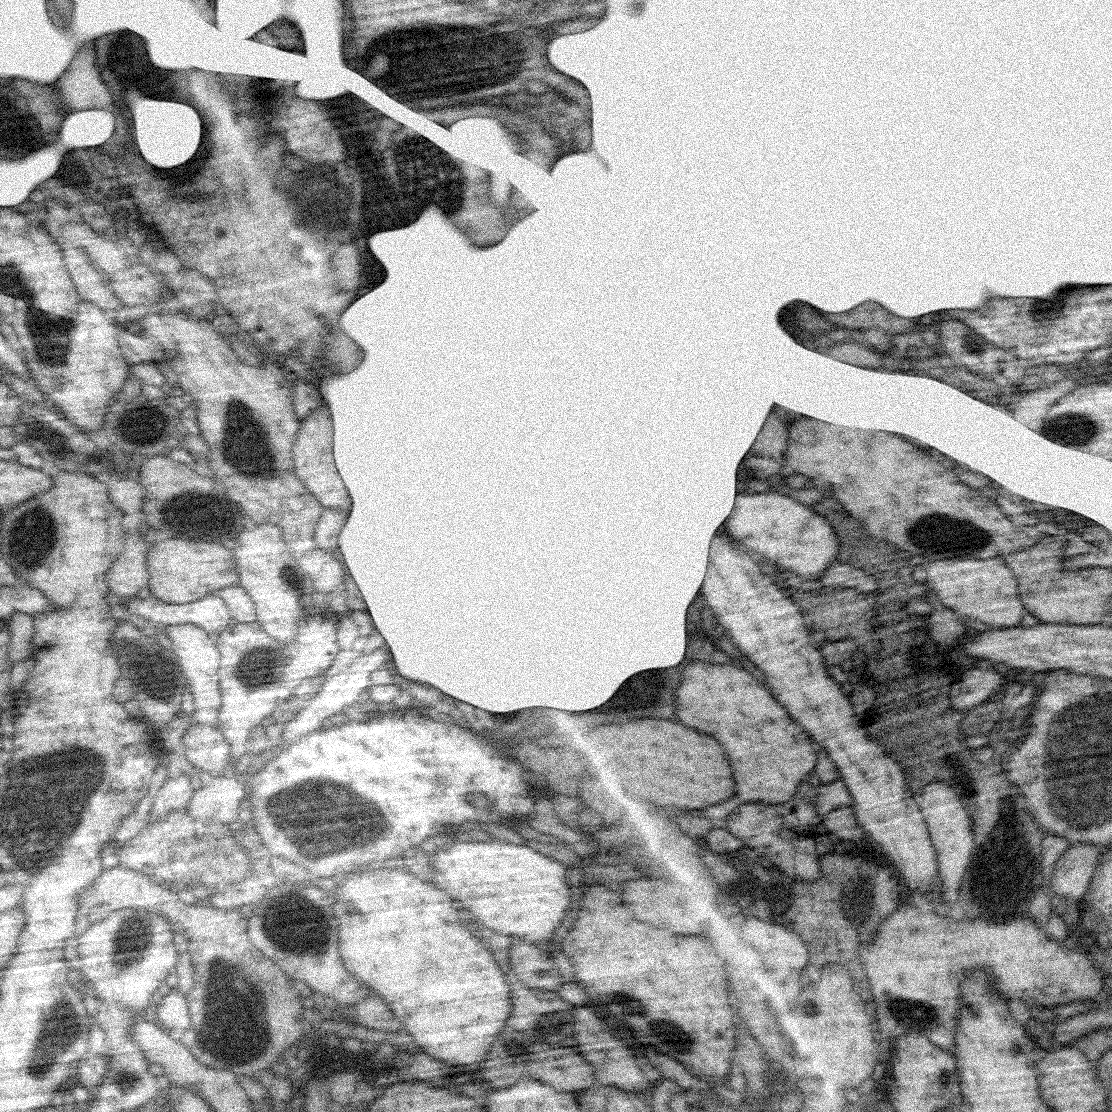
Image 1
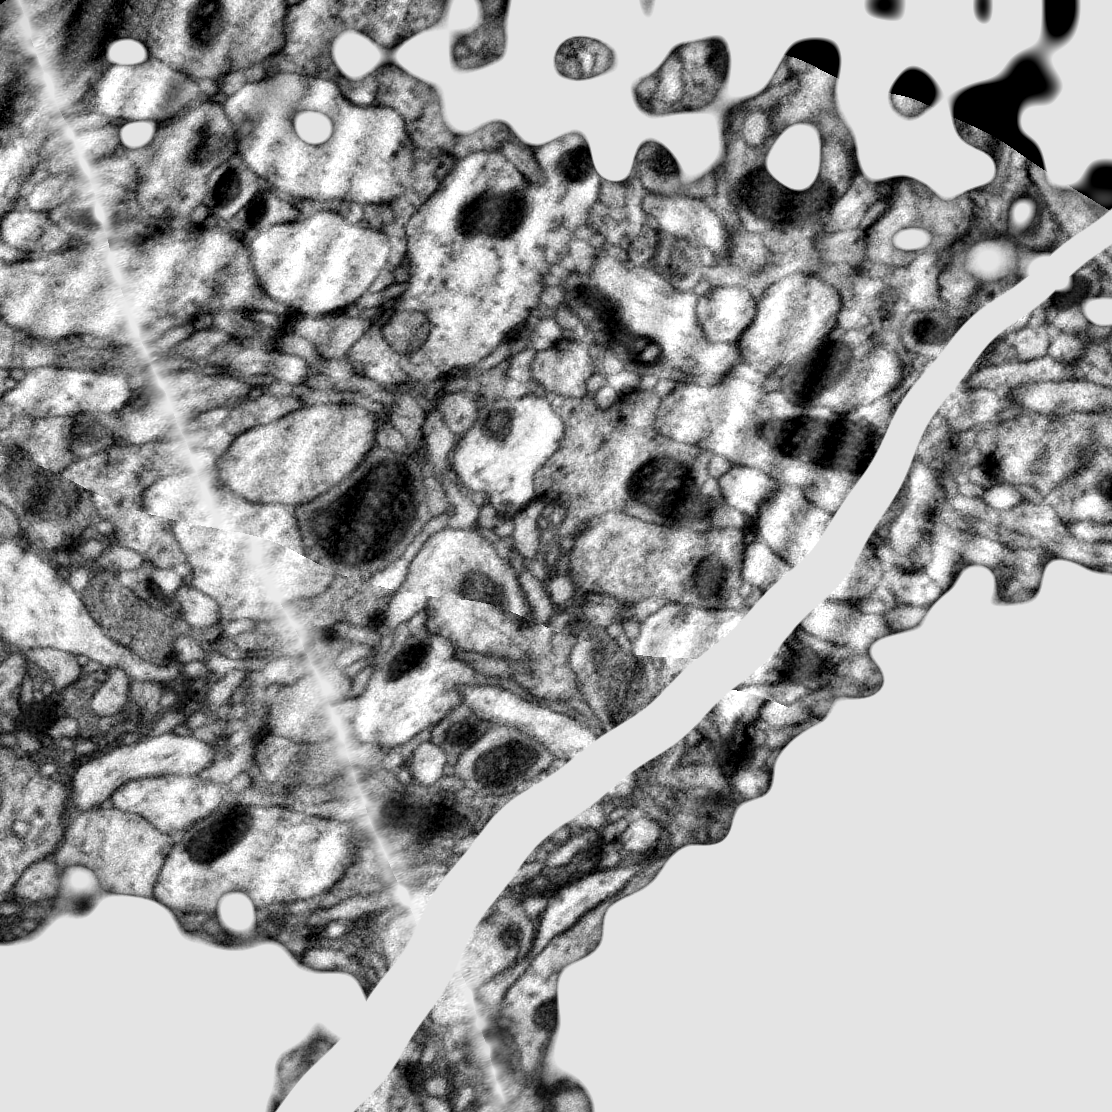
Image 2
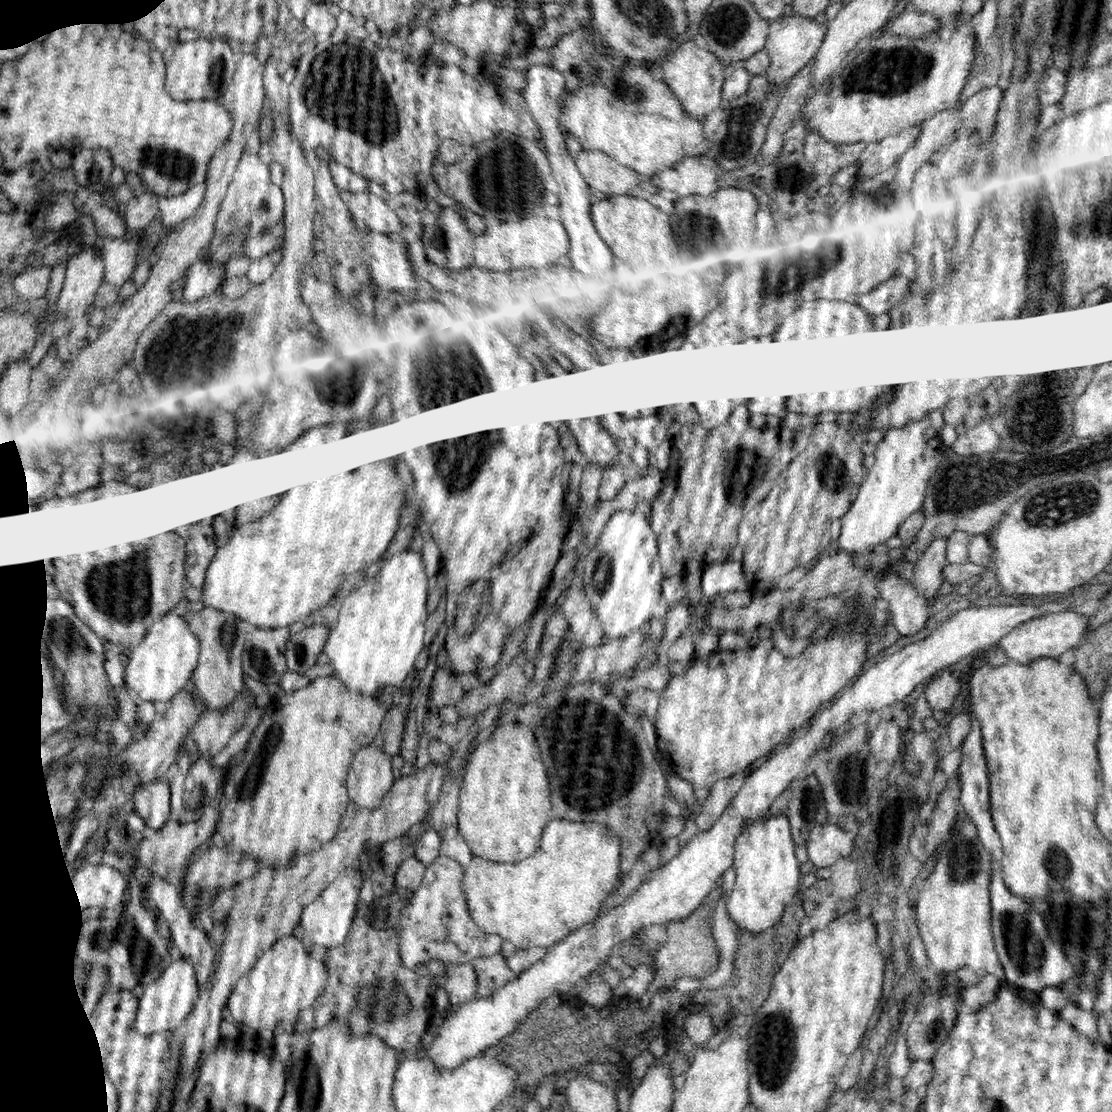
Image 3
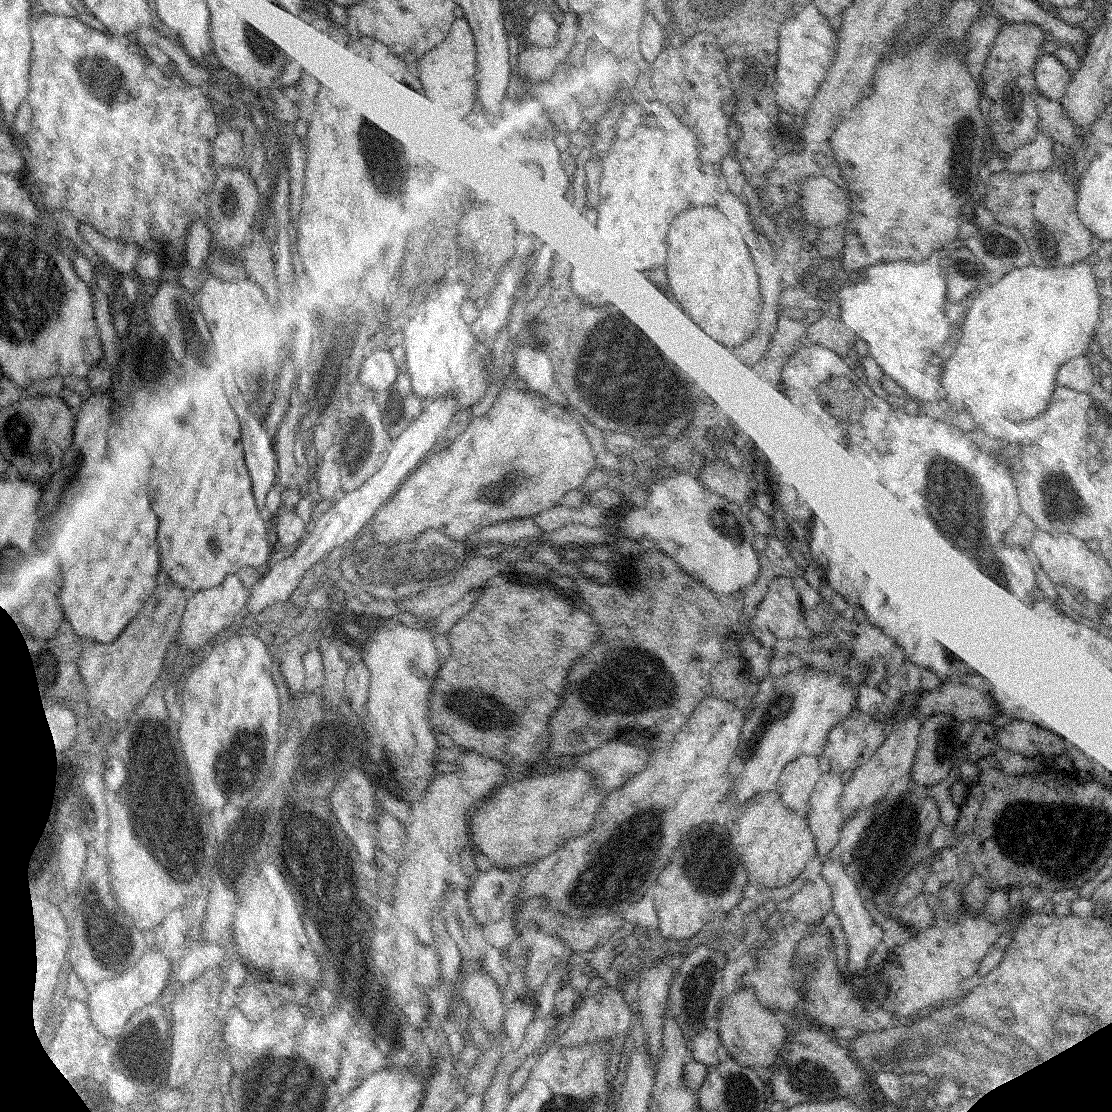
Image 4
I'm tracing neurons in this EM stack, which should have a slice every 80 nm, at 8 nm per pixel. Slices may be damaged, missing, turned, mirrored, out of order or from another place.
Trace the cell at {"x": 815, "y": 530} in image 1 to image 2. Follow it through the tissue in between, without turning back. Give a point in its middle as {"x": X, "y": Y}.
{"x": 417, "y": 682}

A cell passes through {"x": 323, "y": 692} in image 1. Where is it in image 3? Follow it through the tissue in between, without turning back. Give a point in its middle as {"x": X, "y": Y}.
{"x": 596, "y": 445}

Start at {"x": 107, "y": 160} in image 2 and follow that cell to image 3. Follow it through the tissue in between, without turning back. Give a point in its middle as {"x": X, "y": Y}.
{"x": 211, "y": 732}

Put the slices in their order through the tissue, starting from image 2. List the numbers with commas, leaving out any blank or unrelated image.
2, 4, 3, 1

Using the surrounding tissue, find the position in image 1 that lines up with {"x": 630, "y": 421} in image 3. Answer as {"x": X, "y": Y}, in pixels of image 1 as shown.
{"x": 331, "y": 651}

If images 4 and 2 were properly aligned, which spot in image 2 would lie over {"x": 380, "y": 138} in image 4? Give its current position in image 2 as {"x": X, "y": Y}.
{"x": 214, "y": 838}

